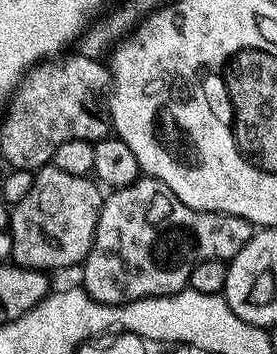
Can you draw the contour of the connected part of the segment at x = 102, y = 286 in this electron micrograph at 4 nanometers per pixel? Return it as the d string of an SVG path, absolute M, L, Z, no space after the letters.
M139 176L137 181L133 181L128 187L123 189L115 189L105 194L102 210L100 211L100 219L96 223L96 235L94 242L90 248L90 253L86 260L80 266L82 272L81 288L85 289L86 294L92 299L96 299L105 305L126 305L129 301L139 301L145 297L171 297L174 293L180 293L190 284L190 276L192 271L198 264L204 263L205 260L220 260L229 262L231 257L237 255L243 247L247 245L256 232L255 226L250 224L248 219L242 219L236 215L228 215L227 213L209 213L208 211L196 211L192 207L188 207L184 203L180 203L180 199L176 199L176 195L172 195L172 191L162 181L158 181L155 177Z

